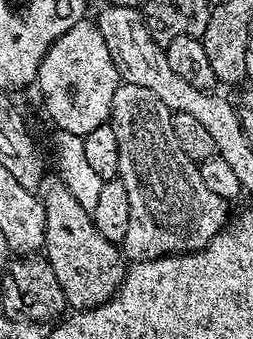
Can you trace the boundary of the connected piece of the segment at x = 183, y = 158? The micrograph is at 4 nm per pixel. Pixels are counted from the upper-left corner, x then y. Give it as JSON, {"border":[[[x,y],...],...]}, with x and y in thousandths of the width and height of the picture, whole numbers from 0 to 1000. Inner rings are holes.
{"border":[[[482,242],[478,254],[455,263],[447,319],[431,345],[439,372],[455,381],[455,407],[470,413],[470,525],[486,534],[486,546],[502,546],[502,584],[518,590],[518,652],[502,664],[502,699],[486,720],[486,749],[498,767],[561,776],[585,764],[640,764],[652,752],[735,752],[759,740],[798,740],[889,673],[889,661],[909,655],[909,602],[881,581],[834,569],[834,558],[818,558],[818,546],[802,537],[794,519],[791,490],[755,463],[739,463],[739,451],[723,451],[723,440],[708,431],[708,416],[692,404],[684,330],[660,310],[644,310],[644,298],[628,298],[628,286],[613,286],[613,274],[597,274],[597,263],[565,263],[565,251],[518,251]]]}

